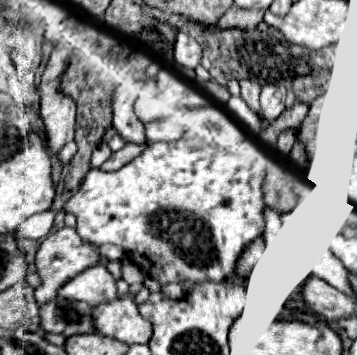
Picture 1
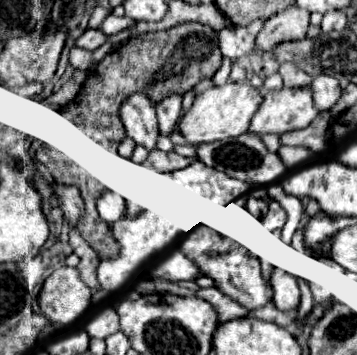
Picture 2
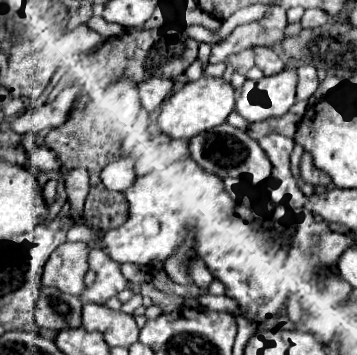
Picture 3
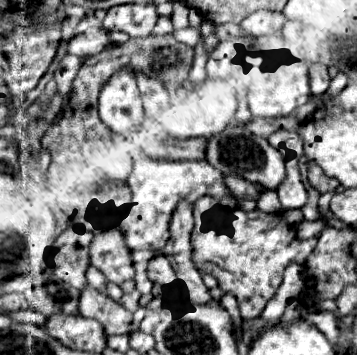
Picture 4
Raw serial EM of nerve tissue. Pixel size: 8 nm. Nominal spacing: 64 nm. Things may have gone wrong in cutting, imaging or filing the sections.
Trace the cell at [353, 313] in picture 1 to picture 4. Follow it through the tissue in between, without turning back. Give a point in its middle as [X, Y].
[247, 251]

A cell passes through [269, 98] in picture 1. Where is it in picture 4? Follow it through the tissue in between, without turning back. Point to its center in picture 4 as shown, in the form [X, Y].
[319, 77]

